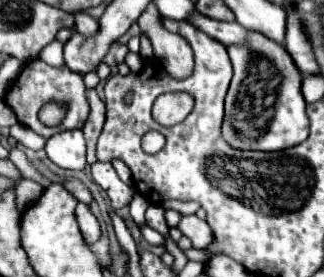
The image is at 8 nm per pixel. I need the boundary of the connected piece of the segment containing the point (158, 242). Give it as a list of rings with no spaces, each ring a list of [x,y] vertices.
[[[145,225],[145,227],[141,227],[141,233],[143,233],[143,237],[147,239],[147,243],[149,245],[155,245],[155,247],[161,247],[163,245],[163,235],[161,233],[157,233],[155,229],[151,229],[149,225]]]

